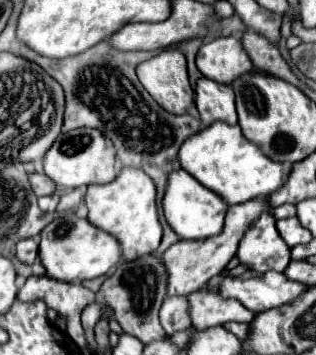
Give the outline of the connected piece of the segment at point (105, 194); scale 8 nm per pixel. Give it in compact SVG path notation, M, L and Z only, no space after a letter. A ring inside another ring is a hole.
M123 168L113 182L91 184L85 196L85 204L89 208L89 222L119 240L123 260L137 260L157 250L163 230L157 216L155 184L151 182L151 178L147 178L147 174L143 174L143 170Z

